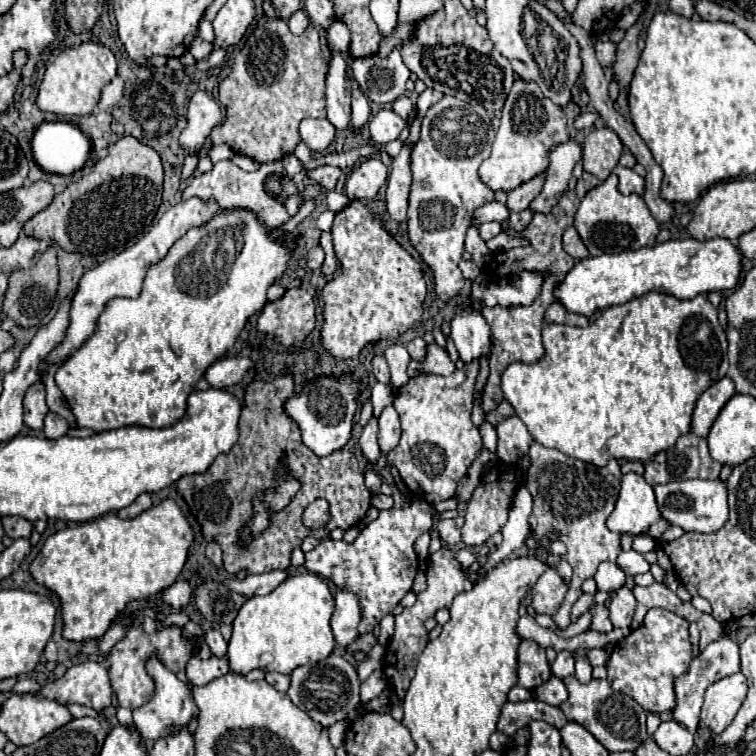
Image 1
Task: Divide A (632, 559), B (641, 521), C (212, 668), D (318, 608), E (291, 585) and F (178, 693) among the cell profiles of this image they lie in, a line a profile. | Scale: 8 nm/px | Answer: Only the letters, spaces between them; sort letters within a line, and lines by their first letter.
A
B
C
D E
F

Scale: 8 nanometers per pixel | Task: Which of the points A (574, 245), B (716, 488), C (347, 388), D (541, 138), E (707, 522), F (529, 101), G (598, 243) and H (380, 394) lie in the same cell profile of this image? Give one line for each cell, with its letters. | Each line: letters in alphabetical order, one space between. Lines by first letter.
A
B E
C
D F
G
H

